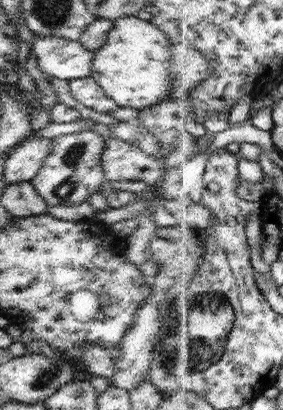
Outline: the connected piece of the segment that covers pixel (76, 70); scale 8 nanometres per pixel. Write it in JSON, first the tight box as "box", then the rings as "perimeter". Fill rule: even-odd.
{"box":[34,34,94,80],"perimeter":[[[34,34],[34,56],[38,68],[60,80],[90,77],[94,51],[86,50],[79,39]]]}

